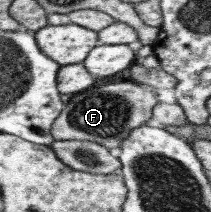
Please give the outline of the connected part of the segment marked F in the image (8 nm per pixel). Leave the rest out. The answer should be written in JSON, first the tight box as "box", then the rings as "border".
{"box":[51,79,188,150],"border":[[[129,79],[118,83],[107,83],[102,86],[93,85],[81,93],[74,94],[64,104],[64,108],[51,127],[51,137],[53,137],[54,141],[89,141],[101,144],[103,147],[111,150],[113,147],[120,147],[133,129],[142,126],[151,117],[157,119],[163,125],[159,126],[161,129],[165,129],[166,127],[183,127],[182,125],[188,121],[184,107],[181,107],[177,102],[173,104],[157,102],[156,89],[153,87],[143,86],[131,82]]]}

